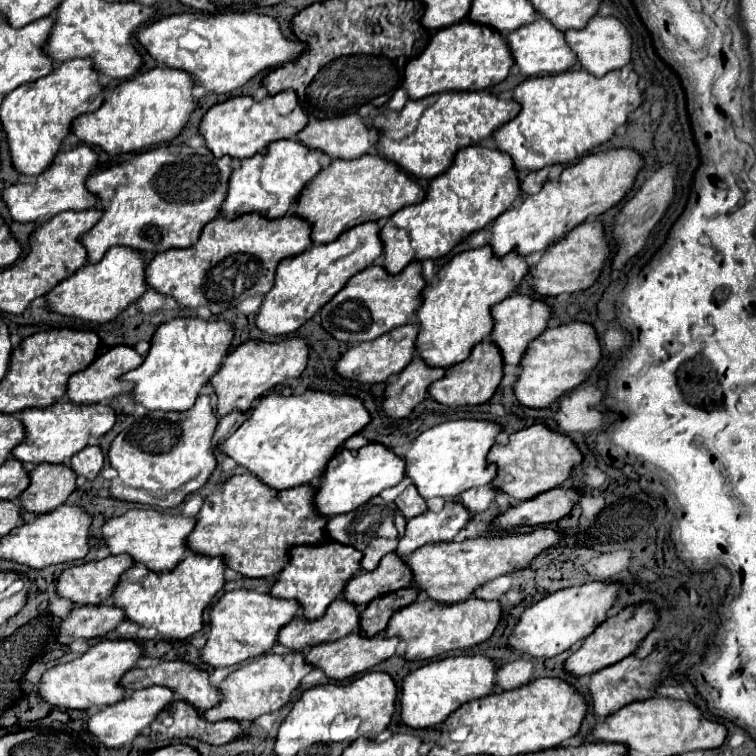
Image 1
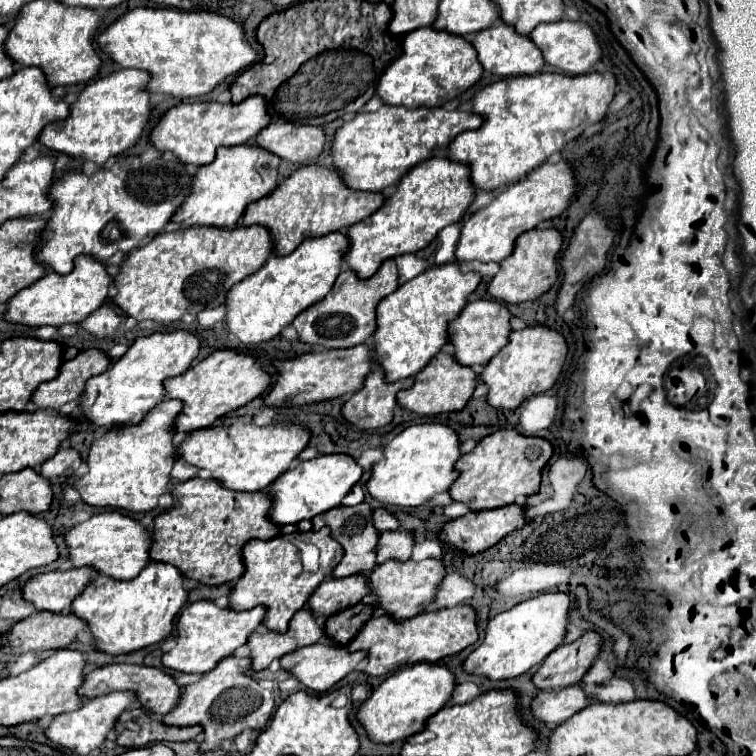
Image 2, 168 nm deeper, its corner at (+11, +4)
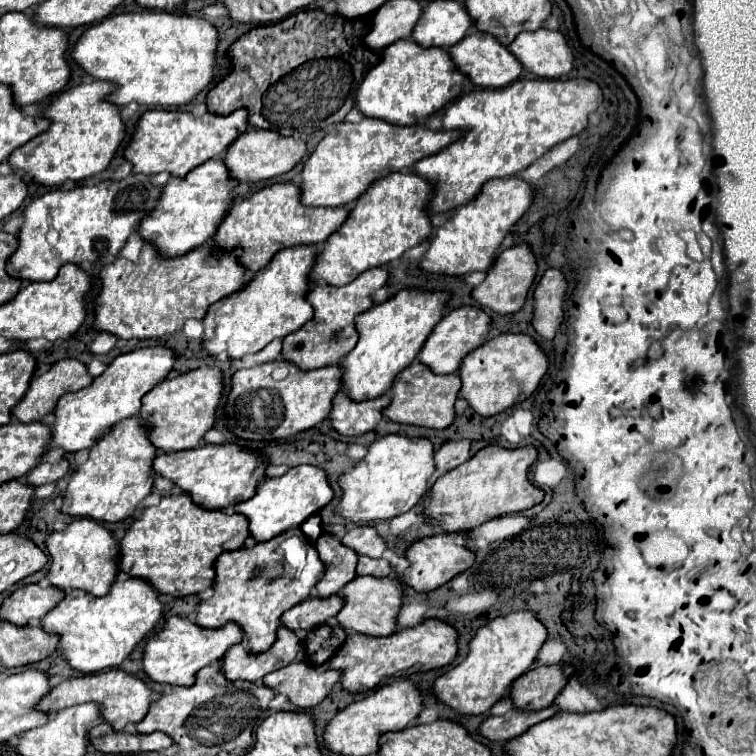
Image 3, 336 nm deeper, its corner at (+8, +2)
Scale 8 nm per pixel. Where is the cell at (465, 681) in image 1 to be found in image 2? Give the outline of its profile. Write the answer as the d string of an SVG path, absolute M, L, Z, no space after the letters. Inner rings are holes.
M413 664L399 672L393 672L381 682L381 686L363 702L355 714L355 720L365 728L367 736L375 744L391 744L405 740L421 730L421 724L429 716L441 710L451 698L455 678L445 666L437 664Z

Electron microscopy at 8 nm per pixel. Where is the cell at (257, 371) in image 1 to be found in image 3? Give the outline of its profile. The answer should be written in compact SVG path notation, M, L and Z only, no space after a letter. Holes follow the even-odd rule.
M200 366L192 372L174 376L174 378L166 378L160 384L154 386L152 392L148 392L142 398L142 410L140 410L140 418L146 422L146 426L150 426L150 438L152 444L158 446L162 452L176 452L176 450L186 450L186 448L198 448L204 440L204 434L214 428L216 424L216 410L220 406L220 400L224 396L224 374L220 368L210 368L210 366Z

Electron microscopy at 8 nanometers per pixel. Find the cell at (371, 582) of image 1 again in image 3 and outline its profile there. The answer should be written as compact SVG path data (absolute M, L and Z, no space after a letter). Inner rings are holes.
M334 594L328 598L314 596L314 598L300 602L292 610L288 610L282 618L282 624L296 632L302 632L302 630L310 632L316 626L332 622L336 614L340 612L340 606L344 606L344 598L340 594Z

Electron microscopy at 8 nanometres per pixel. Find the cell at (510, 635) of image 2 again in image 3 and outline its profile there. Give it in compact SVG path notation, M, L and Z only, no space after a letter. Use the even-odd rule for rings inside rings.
M532 610L496 618L476 632L468 658L436 680L434 694L460 714L482 714L508 696L512 684L536 662L546 638L548 630Z

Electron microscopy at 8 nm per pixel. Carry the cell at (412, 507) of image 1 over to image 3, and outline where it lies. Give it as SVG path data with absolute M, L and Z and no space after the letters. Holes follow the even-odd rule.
M356 526L346 532L342 542L354 548L358 554L368 554L372 558L380 558L388 548L386 538L380 536L380 532L374 526Z

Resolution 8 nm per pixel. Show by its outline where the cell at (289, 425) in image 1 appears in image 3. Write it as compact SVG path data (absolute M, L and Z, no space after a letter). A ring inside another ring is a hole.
M204 444L178 452L164 452L154 460L154 472L174 480L184 492L192 494L194 502L204 508L228 508L240 504L256 494L258 484L264 480L268 460L240 448L238 444Z

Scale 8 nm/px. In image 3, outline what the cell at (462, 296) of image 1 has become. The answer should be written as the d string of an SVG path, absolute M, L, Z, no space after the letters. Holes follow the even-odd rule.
M406 288L386 302L374 304L370 310L362 312L356 320L360 340L356 348L342 360L342 382L348 396L356 402L362 402L386 394L392 388L396 374L404 372L420 354L430 332L442 320L448 300L450 292Z

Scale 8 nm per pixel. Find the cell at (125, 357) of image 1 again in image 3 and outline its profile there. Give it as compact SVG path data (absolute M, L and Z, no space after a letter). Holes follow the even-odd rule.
M60 360L46 374L32 378L28 394L14 406L12 416L20 422L42 420L44 416L54 412L54 406L64 394L78 392L86 388L92 380L94 378L90 376L86 364L82 364L80 360Z

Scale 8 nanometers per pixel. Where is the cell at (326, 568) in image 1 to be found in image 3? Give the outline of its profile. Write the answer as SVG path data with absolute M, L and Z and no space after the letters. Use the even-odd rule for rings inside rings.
M276 538L268 542L258 542L252 548L240 548L228 554L220 554L216 562L216 594L200 604L196 622L206 628L214 628L234 620L242 626L248 648L252 652L268 650L276 642L276 630L282 624L280 616L298 602L308 600L312 596L312 588L324 574L322 560L318 562L318 558L312 556L308 558L308 564L304 566L300 576L294 576L288 568L282 568L282 572L278 572L274 568L274 546Z

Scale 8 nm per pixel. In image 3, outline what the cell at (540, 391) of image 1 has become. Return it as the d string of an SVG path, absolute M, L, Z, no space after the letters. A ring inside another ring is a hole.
M500 334L468 354L460 366L460 396L482 416L494 416L526 400L548 370L548 356L528 334Z

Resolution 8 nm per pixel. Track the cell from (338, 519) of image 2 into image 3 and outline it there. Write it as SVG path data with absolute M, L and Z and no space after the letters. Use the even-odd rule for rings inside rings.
M324 532L314 542L314 546L316 546L322 562L326 564L326 574L316 584L316 594L322 598L338 594L348 582L352 582L356 578L358 554L356 554L356 550L344 546L342 540L332 532Z

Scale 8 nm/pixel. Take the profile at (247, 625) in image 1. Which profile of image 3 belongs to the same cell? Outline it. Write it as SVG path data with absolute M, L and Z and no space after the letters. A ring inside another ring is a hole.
M170 616L162 632L154 634L144 648L144 670L154 682L166 682L176 686L190 686L196 682L196 672L212 662L218 662L226 650L244 640L244 630L236 622L228 622L222 628L196 626L194 620L184 616Z

